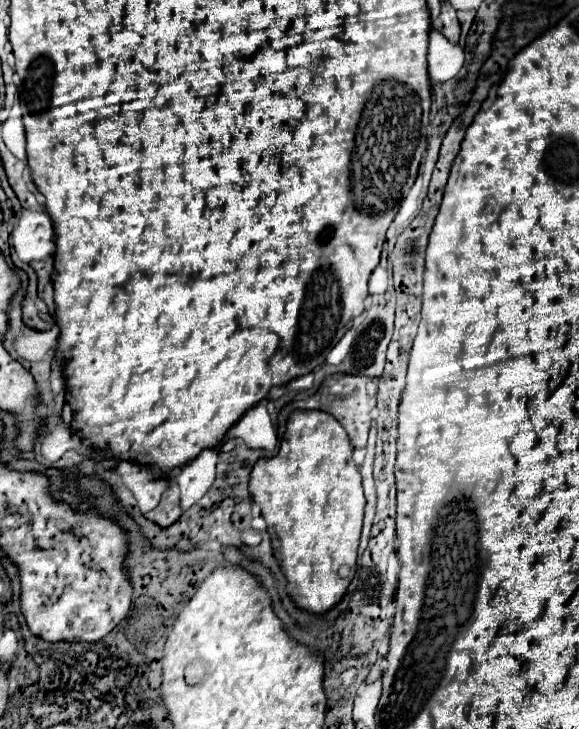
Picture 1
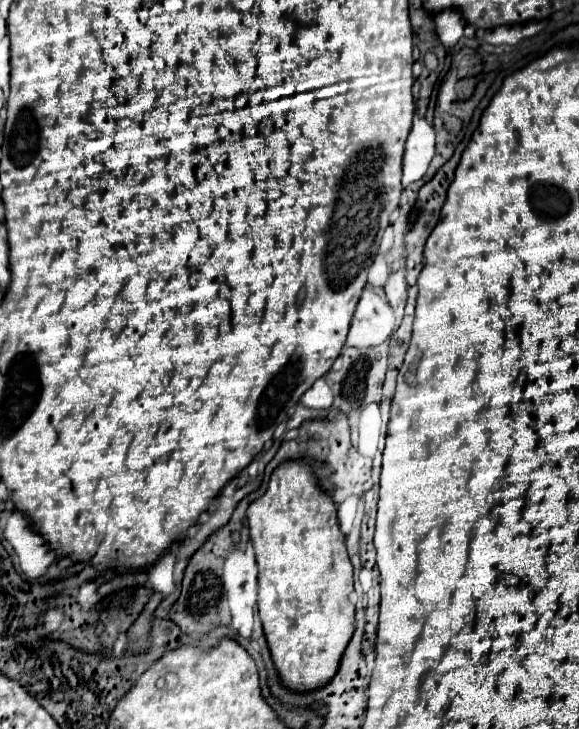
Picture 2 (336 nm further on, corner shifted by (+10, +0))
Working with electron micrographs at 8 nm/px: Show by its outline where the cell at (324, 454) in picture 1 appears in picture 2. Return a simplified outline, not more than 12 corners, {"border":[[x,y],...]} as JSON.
{"border":[[306,463],[248,507],[280,683],[322,689],[356,619],[336,507]]}

